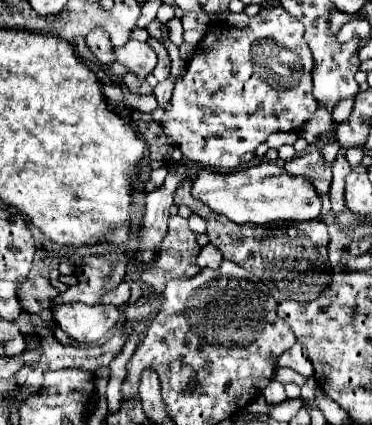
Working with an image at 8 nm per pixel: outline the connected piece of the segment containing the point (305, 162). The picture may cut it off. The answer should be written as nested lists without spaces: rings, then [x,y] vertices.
[[[310,150],[304,156],[286,162],[284,170],[292,172],[292,176],[308,176],[308,182],[322,194],[328,192],[332,182],[332,170],[322,162],[322,154],[318,150]]]

